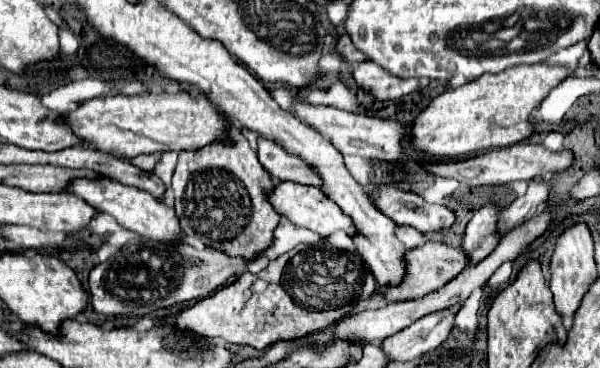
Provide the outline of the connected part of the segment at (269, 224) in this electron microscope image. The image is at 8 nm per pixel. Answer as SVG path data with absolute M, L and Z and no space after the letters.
M239 139L235 147L219 147L219 143L215 143L215 147L203 147L199 151L181 151L171 187L175 191L175 213L179 215L185 235L193 243L215 247L231 257L241 257L245 261L259 257L265 249L271 247L275 239L273 231L279 225L281 215L267 199L273 187L271 177L259 163L257 153L251 151L247 139Z

